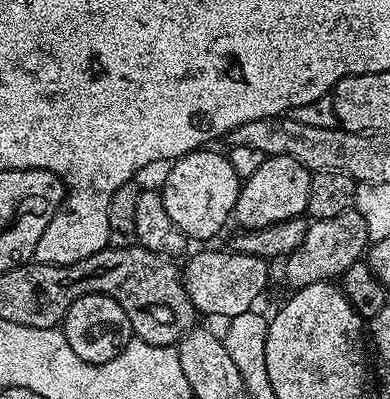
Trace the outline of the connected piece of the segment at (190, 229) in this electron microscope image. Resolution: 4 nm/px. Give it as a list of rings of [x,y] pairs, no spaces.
[[[214,149],[189,151],[179,159],[173,160],[165,168],[165,170],[167,169],[166,180],[163,181],[162,187],[160,186],[160,194],[164,201],[164,209],[168,209],[168,217],[172,217],[172,221],[176,221],[176,225],[186,234],[187,240],[190,241],[194,241],[194,239],[210,239],[213,235],[220,234],[222,226],[226,222],[228,224],[231,222],[234,206],[238,200],[240,180],[236,169],[232,169],[229,158],[223,152],[221,155],[218,151],[210,150]]]

